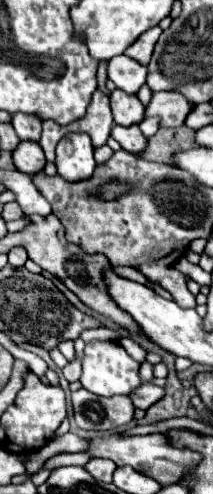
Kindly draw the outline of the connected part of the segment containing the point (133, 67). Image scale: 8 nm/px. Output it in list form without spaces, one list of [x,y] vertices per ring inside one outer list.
[[[120,54],[108,62],[108,78],[116,84],[116,88],[134,94],[146,82],[146,66]]]

